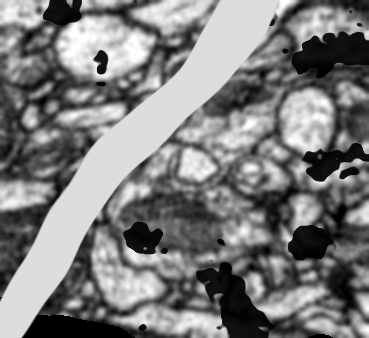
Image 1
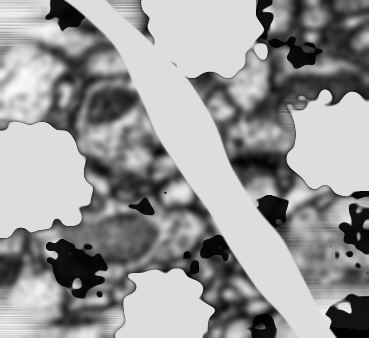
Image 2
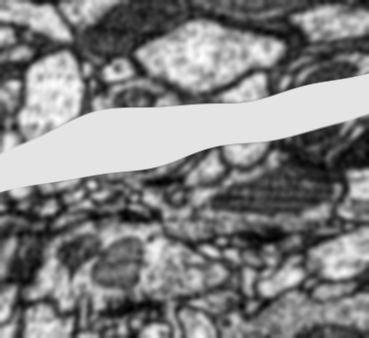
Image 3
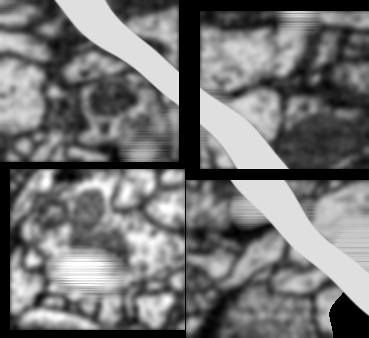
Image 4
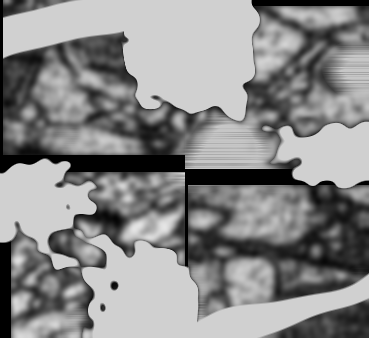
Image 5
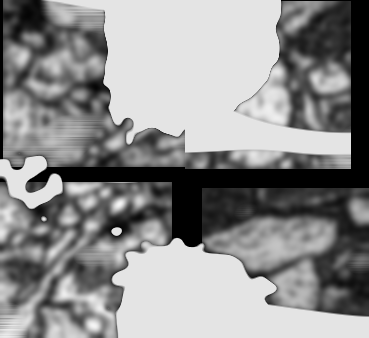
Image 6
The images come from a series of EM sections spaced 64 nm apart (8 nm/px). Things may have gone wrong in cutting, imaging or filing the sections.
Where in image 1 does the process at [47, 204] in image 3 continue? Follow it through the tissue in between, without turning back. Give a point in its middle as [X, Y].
[83, 118]

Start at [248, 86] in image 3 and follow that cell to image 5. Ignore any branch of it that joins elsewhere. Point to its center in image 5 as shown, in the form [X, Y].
[250, 278]

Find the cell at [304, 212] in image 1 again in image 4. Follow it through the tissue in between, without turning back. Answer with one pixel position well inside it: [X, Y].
[217, 263]

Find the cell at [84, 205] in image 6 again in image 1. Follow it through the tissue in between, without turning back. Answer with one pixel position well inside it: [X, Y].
[80, 93]

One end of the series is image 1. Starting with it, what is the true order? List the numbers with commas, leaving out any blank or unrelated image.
1, 5, 2, 4, 6, 3

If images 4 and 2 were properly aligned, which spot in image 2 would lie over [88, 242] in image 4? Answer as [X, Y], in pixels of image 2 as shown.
[96, 235]

